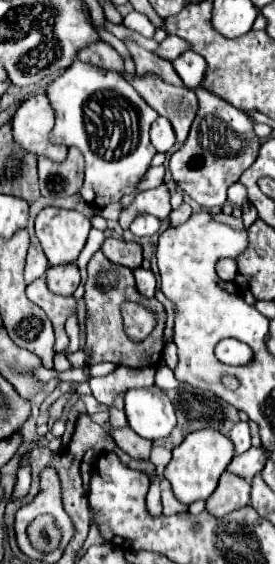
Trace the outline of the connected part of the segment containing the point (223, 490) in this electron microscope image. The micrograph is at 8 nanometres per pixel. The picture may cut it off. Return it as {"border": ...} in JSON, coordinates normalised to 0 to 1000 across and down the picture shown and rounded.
{"border":[[[815,835],[785,871],[749,888],[749,906],[778,917],[815,917],[836,906],[880,902],[909,892],[909,856],[836,835]]]}

